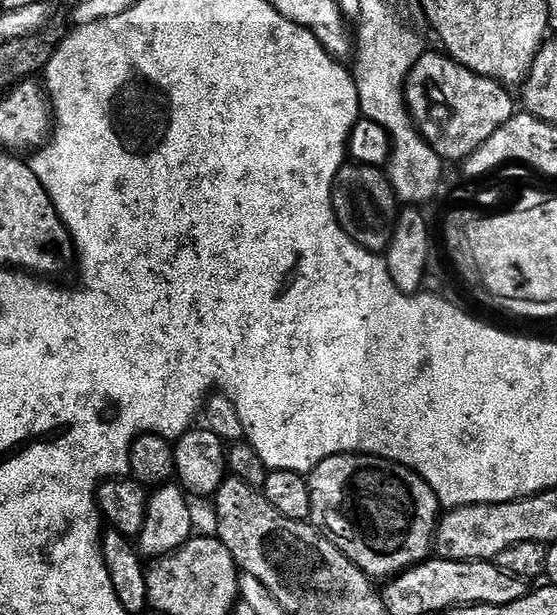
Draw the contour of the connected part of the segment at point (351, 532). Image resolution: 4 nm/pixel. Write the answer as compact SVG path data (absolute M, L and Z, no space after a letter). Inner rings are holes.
M336 455L327 457L327 461L310 471L307 478L311 493L309 519L313 526L366 575L392 577L430 558L443 508L431 485L427 485L427 481L423 481L423 477L411 469L377 455Z

